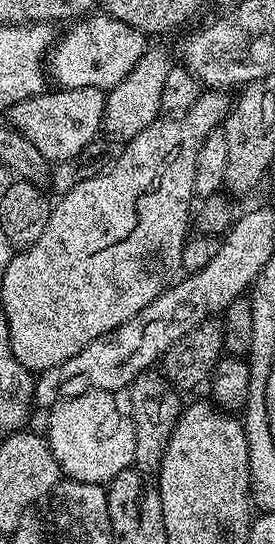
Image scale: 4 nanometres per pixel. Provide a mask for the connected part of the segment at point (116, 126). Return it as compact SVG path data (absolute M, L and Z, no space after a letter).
M149 47L145 49L142 59L138 59L134 71L130 71L130 75L122 79L122 83L107 90L102 129L109 138L126 143L158 120L162 113L162 87L166 84L166 75L170 75L173 67L174 61L166 50Z

